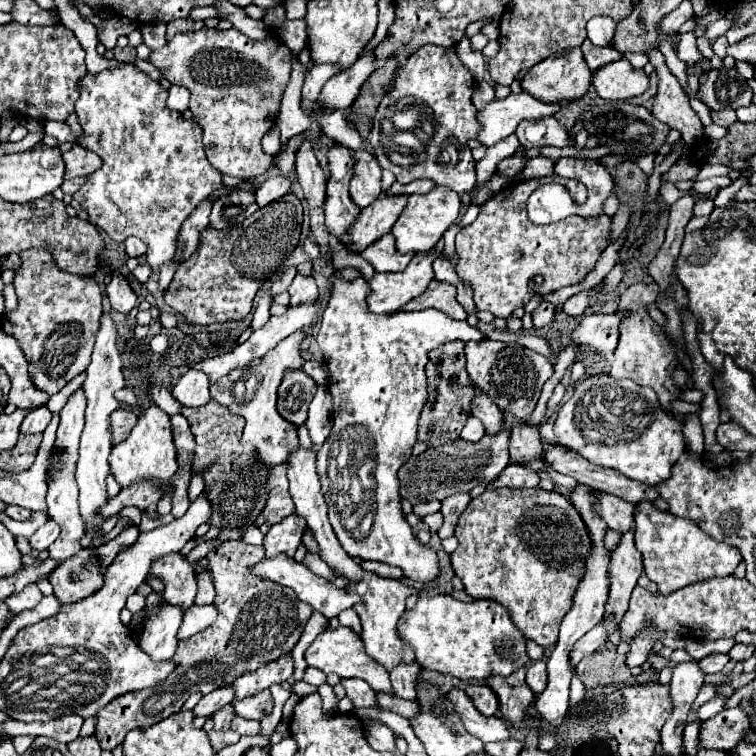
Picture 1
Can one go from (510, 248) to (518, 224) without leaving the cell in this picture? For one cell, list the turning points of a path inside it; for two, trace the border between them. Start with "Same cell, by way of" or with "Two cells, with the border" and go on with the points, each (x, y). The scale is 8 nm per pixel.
Same cell, by way of (512, 237)

